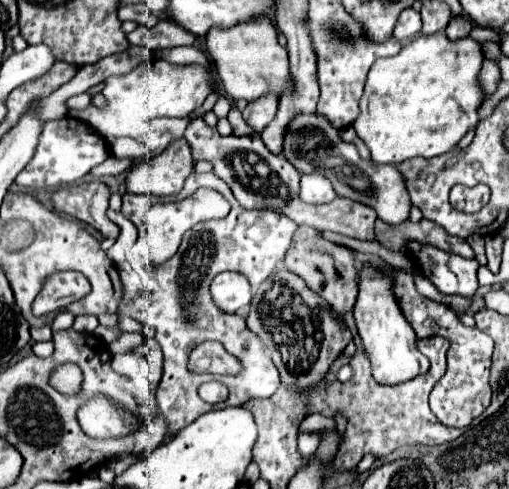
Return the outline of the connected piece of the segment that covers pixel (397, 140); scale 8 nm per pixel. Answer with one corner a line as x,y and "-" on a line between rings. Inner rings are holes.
444,32
420,36
400,50
392,58
378,58
364,86
360,100
360,114
354,122
356,134
366,142
374,164
402,164
404,160
422,156
434,158
452,150
468,128
478,124
478,108
482,104
482,92
478,86
478,70
482,68
482,46
472,38
450,42

